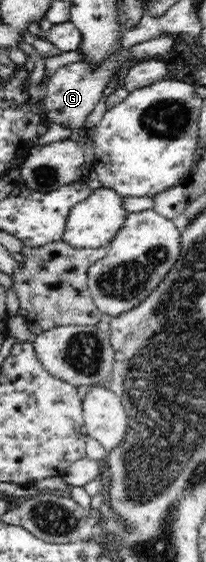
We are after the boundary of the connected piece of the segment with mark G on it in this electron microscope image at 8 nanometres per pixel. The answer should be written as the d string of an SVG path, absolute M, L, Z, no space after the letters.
M162 34L156 38L150 38L146 42L138 42L130 48L120 48L116 54L100 60L100 62L75 62L61 66L48 80L46 84L47 92L44 99L46 116L74 130L82 129L86 122L86 117L94 110L94 107L104 96L104 89L116 78L118 72L122 74L128 67L136 62L146 59L156 59L173 50L176 35Z

